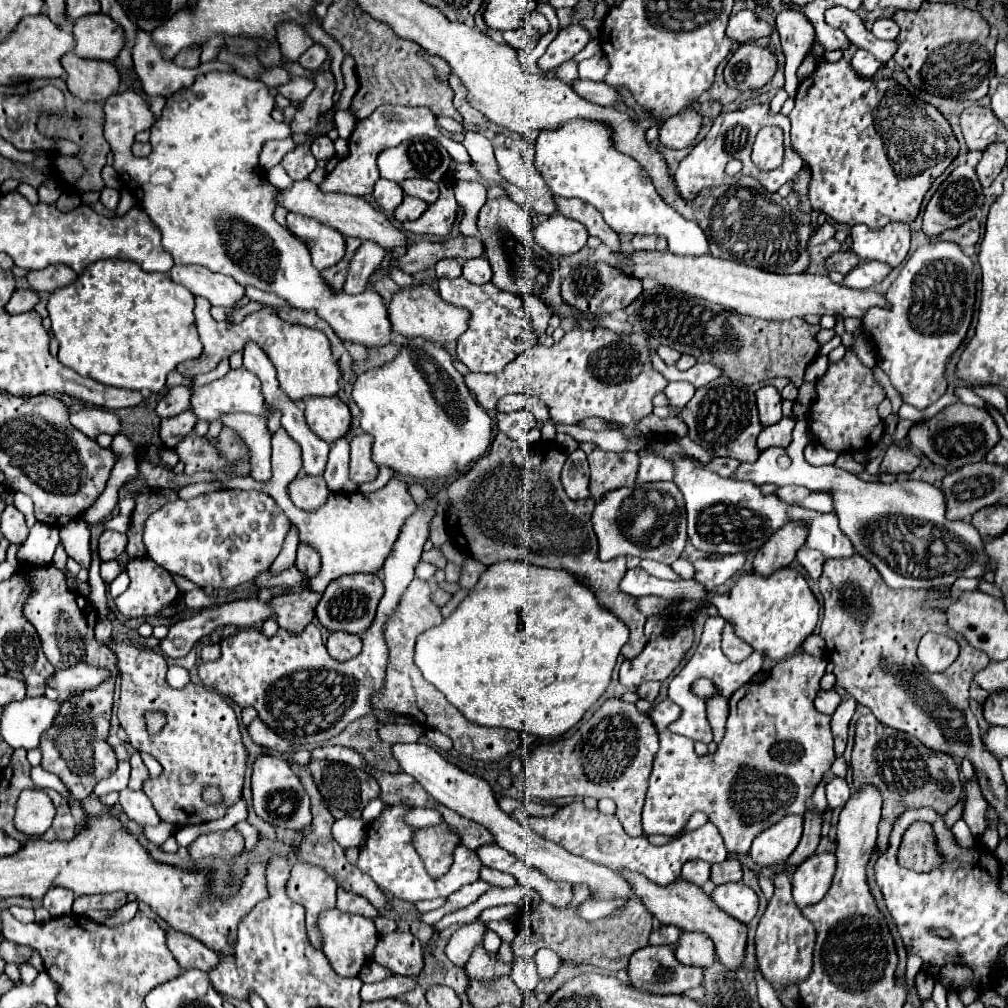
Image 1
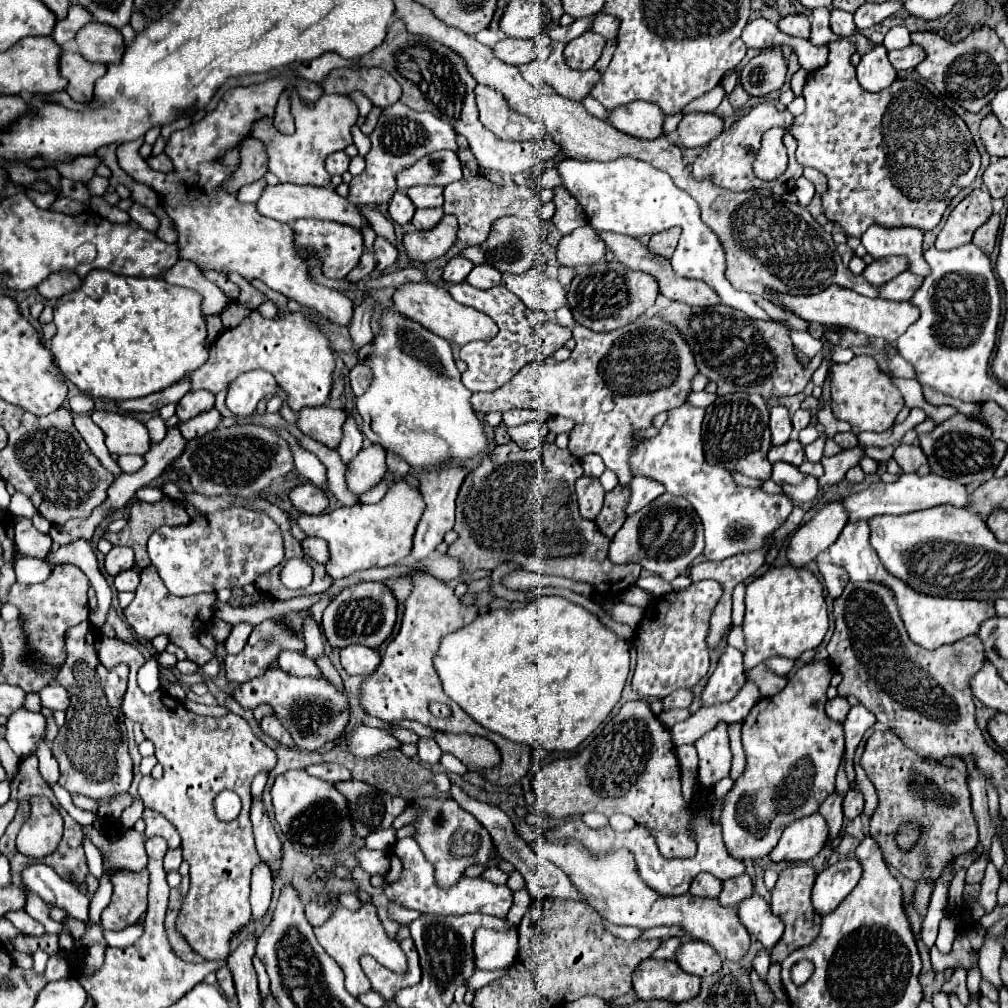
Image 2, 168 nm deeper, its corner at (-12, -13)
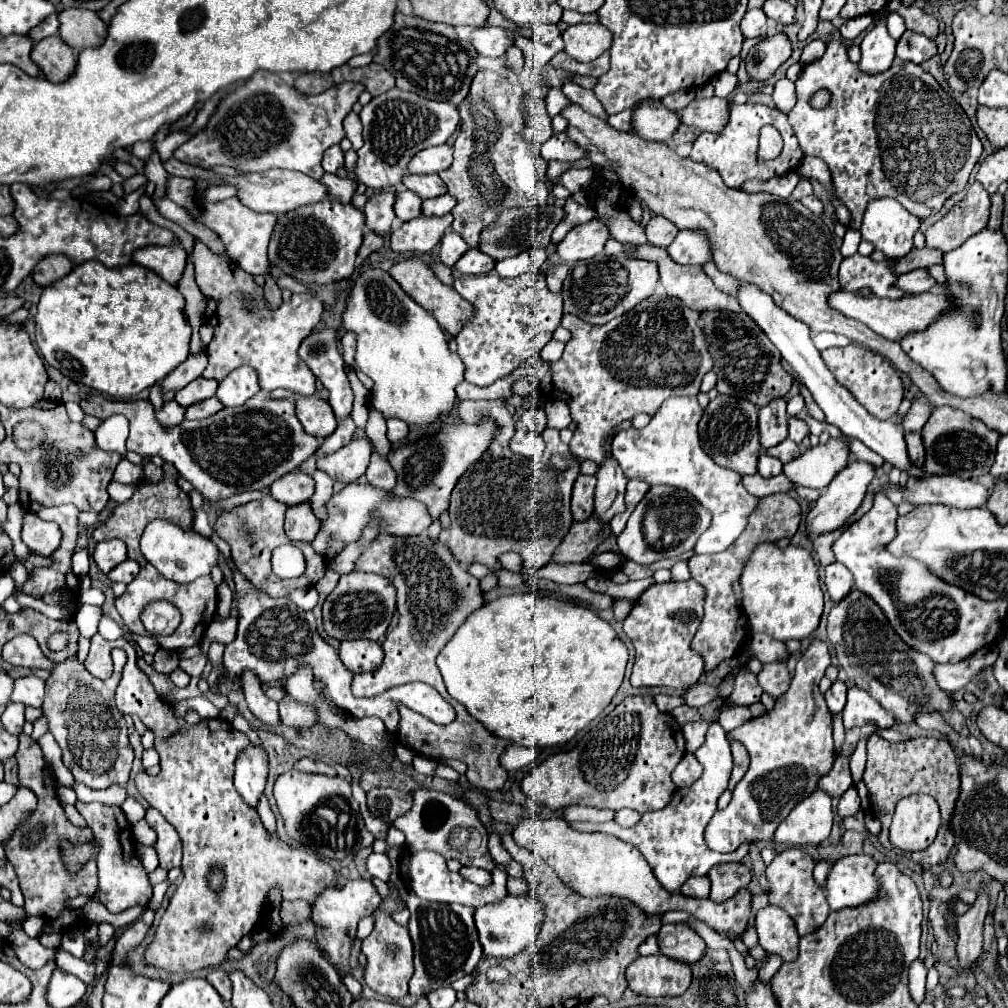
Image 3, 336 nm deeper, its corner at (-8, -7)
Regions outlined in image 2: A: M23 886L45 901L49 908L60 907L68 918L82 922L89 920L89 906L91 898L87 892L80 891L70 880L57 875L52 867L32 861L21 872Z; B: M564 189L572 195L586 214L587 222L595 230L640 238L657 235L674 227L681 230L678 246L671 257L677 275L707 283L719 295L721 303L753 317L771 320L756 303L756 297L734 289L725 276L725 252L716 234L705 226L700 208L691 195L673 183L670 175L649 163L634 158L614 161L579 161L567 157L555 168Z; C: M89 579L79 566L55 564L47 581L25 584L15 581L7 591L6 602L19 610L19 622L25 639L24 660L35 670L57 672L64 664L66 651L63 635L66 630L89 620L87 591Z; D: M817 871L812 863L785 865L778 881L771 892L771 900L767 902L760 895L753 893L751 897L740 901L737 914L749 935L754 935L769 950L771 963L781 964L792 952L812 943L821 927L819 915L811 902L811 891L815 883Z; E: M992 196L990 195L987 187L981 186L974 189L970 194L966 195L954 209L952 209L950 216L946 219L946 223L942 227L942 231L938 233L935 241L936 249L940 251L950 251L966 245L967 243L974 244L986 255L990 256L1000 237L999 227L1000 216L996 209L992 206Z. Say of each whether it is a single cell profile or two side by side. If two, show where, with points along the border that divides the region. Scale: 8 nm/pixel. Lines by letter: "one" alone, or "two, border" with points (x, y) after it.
A: one
B: one
C: one
D: two, border (770, 902), (771, 912), (780, 919), (784, 926), (782, 934), (770, 950)
E: two, border (996, 211), (974, 232), (971, 238), (972, 241)

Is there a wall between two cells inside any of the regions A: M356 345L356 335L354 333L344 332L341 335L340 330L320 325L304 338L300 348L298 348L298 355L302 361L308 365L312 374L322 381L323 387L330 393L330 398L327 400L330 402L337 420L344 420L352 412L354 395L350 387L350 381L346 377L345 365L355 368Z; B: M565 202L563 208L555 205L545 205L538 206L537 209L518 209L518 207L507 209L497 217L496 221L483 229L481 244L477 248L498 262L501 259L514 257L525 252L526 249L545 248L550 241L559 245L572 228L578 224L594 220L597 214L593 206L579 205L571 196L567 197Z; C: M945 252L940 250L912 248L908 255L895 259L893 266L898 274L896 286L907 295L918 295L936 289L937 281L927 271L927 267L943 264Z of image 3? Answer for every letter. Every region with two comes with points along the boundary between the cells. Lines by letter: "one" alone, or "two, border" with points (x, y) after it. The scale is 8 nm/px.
A: two, border (340, 334), (338, 343), (345, 364)
B: two, border (563, 207), (564, 215), (554, 227), (550, 235), (551, 240)
C: two, border (926, 268), (915, 268), (903, 272), (899, 276)

